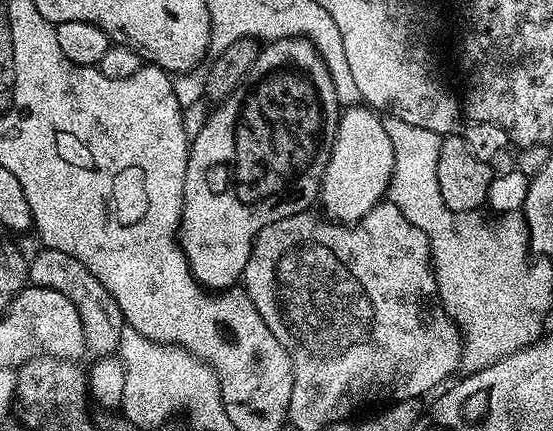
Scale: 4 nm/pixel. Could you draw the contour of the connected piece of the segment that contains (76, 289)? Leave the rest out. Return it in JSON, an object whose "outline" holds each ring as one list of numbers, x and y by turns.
{"outline":[[42,247,40,251,37,257,29,260,30,281,36,287,54,288,71,298,71,302,79,310,85,347,90,353,93,351,97,356,116,353,121,331,127,325,113,295,105,289,103,282,99,282,99,278,95,278,95,274,91,274,91,270,87,270,87,266,83,266,83,262,71,258,71,254,63,254,63,250,47,247]]}

